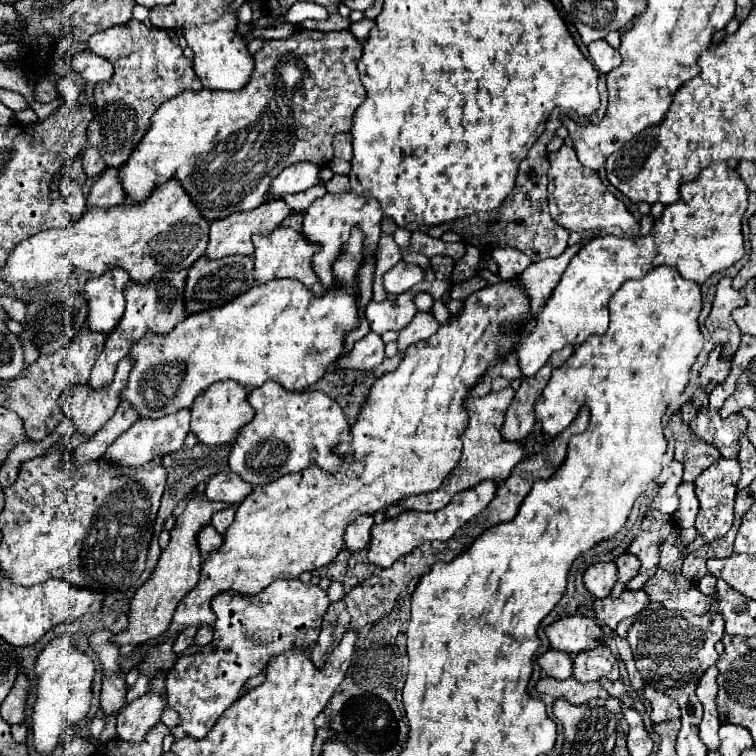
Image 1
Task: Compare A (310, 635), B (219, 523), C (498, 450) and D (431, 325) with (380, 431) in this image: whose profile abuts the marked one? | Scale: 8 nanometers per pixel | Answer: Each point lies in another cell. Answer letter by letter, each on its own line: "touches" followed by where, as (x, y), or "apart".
A: touches (244, 595)
B: touches (232, 522)
C: touches (455, 464)
D: touches (421, 340)

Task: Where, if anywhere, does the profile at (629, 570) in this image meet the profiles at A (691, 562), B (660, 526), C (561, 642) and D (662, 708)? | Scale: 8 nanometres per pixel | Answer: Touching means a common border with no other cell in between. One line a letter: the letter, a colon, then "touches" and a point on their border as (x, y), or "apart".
A: apart
B: touches (639, 568)
C: apart
D: apart

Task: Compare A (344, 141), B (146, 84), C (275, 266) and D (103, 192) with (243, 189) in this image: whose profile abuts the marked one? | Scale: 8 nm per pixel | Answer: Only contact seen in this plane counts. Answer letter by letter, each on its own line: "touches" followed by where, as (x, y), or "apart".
A: touches (332, 140)
B: touches (151, 118)
C: apart
D: touches (121, 184)

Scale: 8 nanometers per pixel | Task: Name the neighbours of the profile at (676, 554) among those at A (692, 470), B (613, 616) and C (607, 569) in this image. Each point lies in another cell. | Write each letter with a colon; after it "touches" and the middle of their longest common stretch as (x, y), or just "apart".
A: apart
B: touches (647, 595)
C: apart

